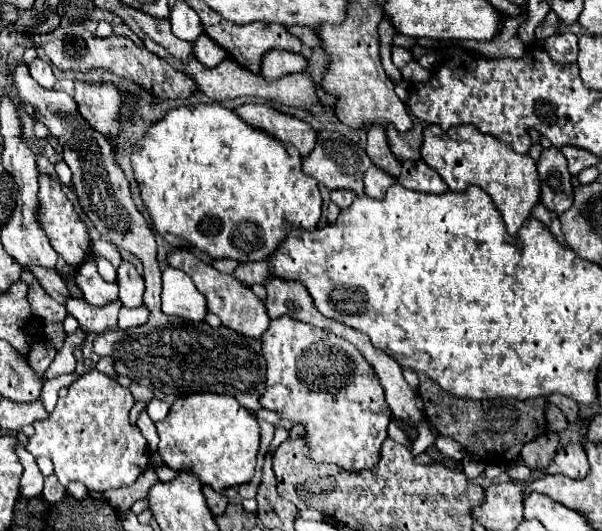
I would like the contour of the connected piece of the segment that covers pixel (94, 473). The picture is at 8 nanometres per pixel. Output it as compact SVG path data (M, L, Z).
M89 371L69 387L65 399L57 401L49 419L33 423L35 435L27 443L27 451L33 457L49 457L61 485L79 481L97 493L133 485L149 465L147 441L139 427L129 423L133 403L127 387L99 371Z

